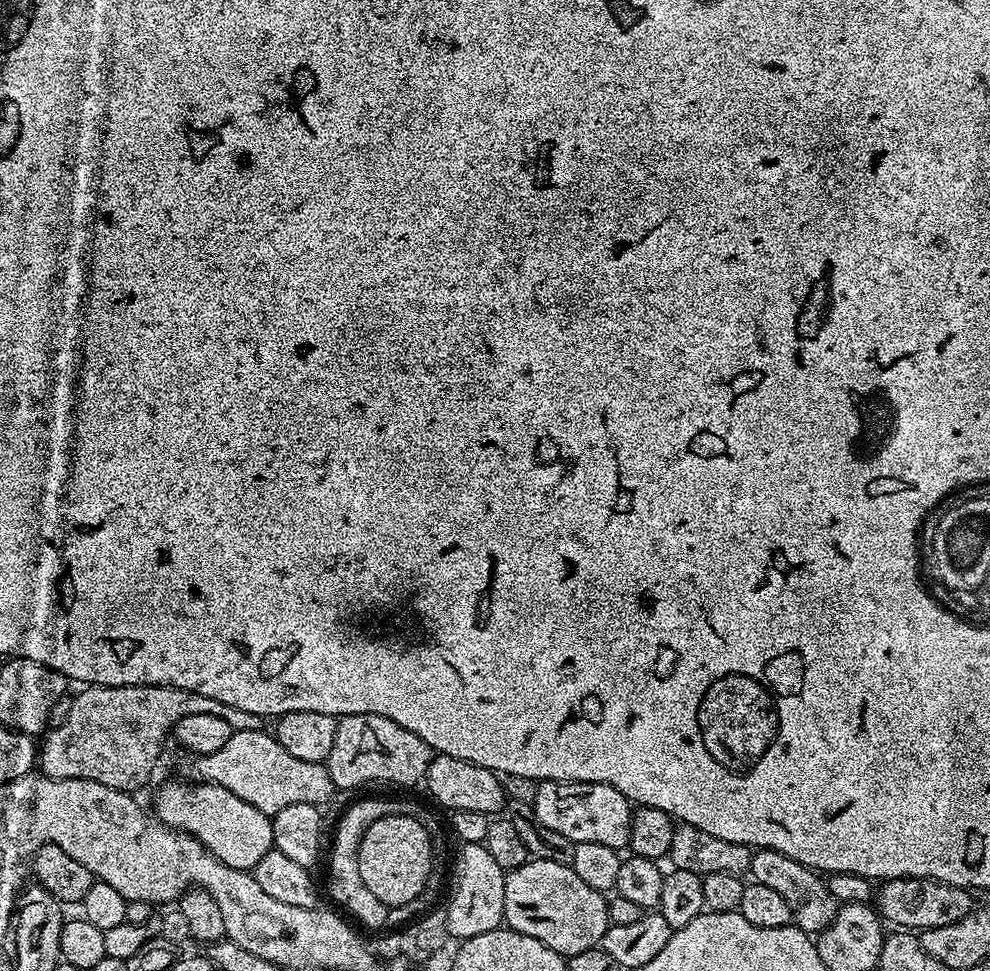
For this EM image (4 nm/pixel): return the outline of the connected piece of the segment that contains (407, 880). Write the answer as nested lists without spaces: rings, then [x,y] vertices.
[[[390,816],[379,818],[362,837],[362,846],[358,846],[358,871],[362,873],[362,882],[389,910],[399,910],[402,906],[412,904],[424,888],[429,887],[428,879],[434,876],[431,856],[430,834],[423,828],[422,823],[414,818]]]

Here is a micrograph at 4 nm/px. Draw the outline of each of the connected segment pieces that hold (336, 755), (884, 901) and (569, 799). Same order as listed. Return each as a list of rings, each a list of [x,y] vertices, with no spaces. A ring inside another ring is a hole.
[[[354,714],[339,717],[334,747],[330,750],[326,767],[333,789],[360,788],[367,780],[381,780],[384,784],[417,784],[424,779],[433,758],[433,750],[418,734],[410,734],[398,722],[378,714]]]
[[[928,877],[914,879],[892,879],[881,883],[880,889],[874,896],[874,907],[883,921],[902,930],[915,930],[941,928],[960,921],[967,912],[974,907],[973,893],[969,889],[950,886],[940,880]]]
[[[542,780],[536,785],[531,805],[542,826],[550,826],[550,830],[562,834],[562,838],[570,838],[573,844],[598,842],[617,850],[628,848],[634,808],[614,786],[602,782]]]

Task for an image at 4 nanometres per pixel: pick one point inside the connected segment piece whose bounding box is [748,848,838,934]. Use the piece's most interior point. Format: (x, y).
(813, 906)

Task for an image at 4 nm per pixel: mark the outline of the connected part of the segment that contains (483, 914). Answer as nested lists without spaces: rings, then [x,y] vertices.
[[[460,844],[460,853],[456,856],[456,885],[452,888],[452,897],[446,901],[448,913],[446,926],[453,941],[463,942],[478,938],[490,930],[504,924],[504,907],[506,906],[506,870],[482,844]]]

